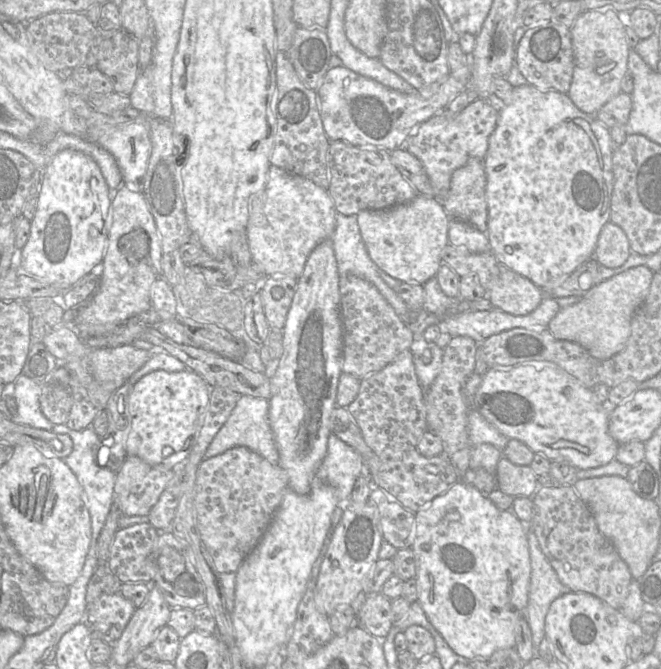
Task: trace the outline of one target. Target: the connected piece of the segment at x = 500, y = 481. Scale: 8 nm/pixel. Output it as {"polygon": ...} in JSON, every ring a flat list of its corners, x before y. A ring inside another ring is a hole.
{"polygon":[[502,457,497,465,497,488,512,497,532,497,538,488,537,477,530,466,520,466]]}

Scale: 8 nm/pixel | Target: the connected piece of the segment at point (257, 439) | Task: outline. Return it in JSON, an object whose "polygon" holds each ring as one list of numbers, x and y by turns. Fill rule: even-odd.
{"polygon":[[239,395,236,405,227,421,208,446,205,459,222,454,233,447,243,446,264,457,271,464,277,465,279,453,269,424,268,410,269,401,267,399,250,395]]}

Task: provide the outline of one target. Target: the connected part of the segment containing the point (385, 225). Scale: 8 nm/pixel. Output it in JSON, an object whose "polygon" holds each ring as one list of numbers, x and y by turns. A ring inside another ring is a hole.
{"polygon":[[418,194,413,200,383,210,363,210,357,215,362,239,371,260,388,275,402,282,425,284,435,277,442,264,441,253,448,241,450,216,440,199]]}

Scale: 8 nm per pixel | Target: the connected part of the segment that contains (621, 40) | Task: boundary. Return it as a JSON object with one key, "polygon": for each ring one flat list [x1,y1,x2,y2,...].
{"polygon":[[613,9,585,10,570,27,574,51,574,73,568,92,573,103,584,113,595,115,610,99,619,94,621,82,628,71,628,56,630,47,625,34,626,22,622,14]]}

